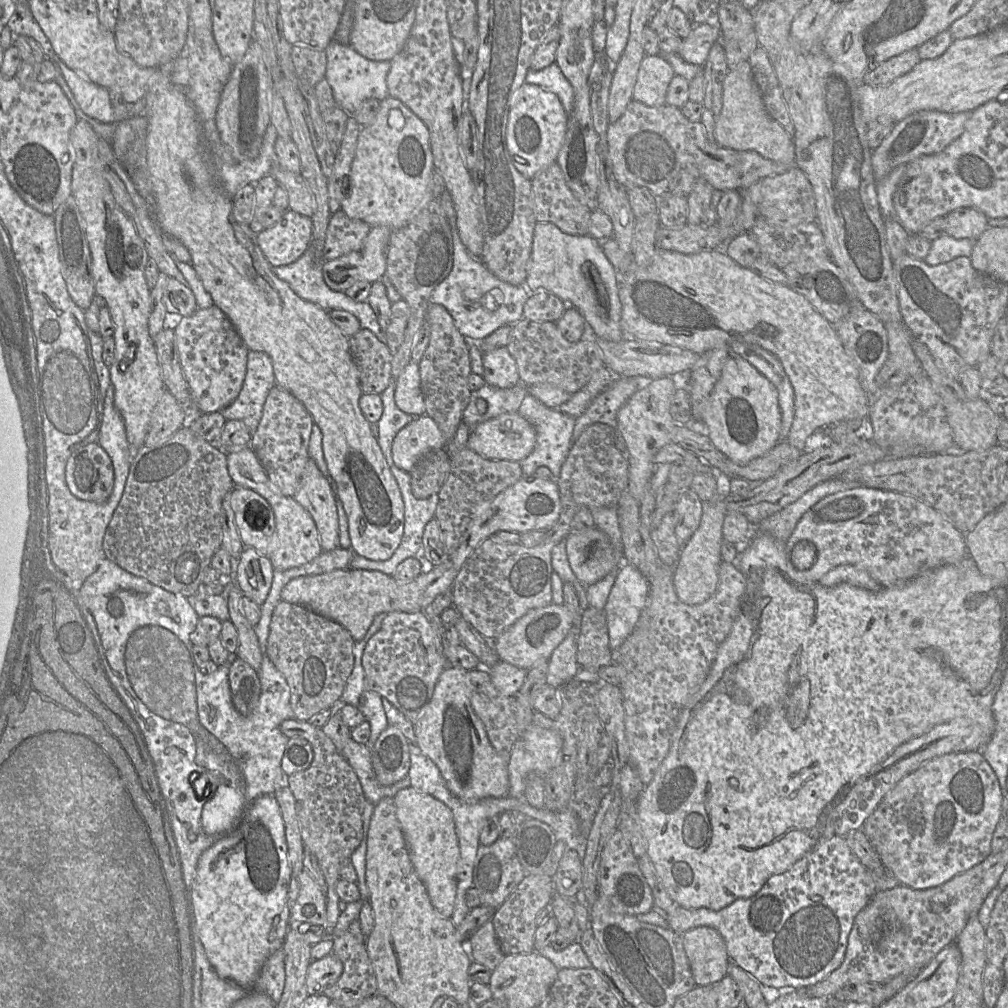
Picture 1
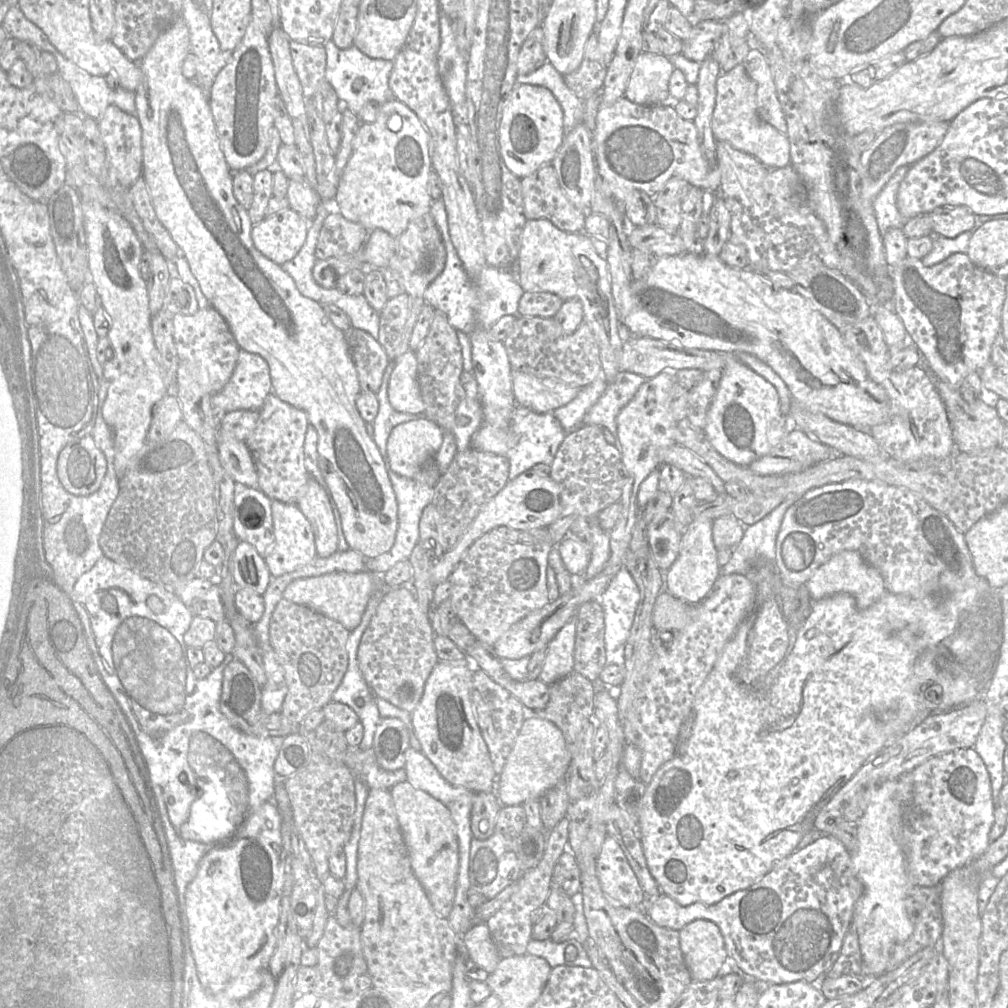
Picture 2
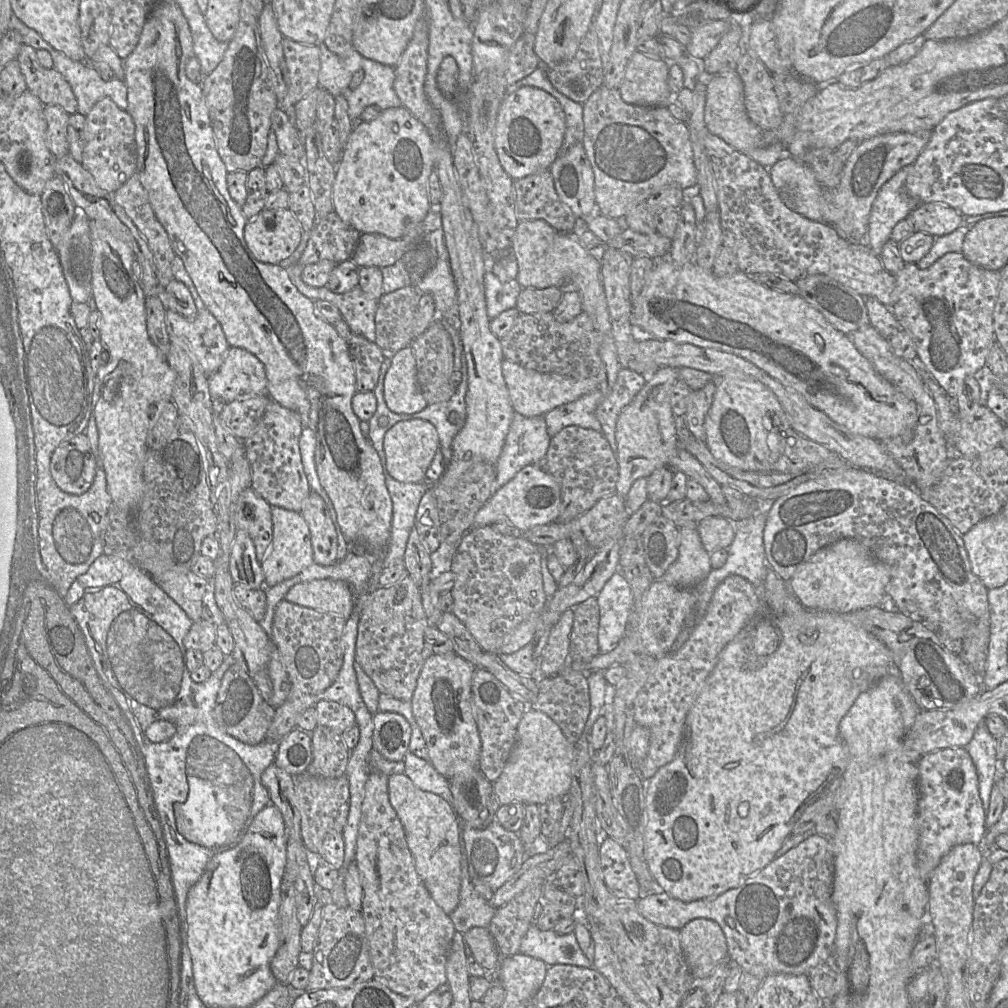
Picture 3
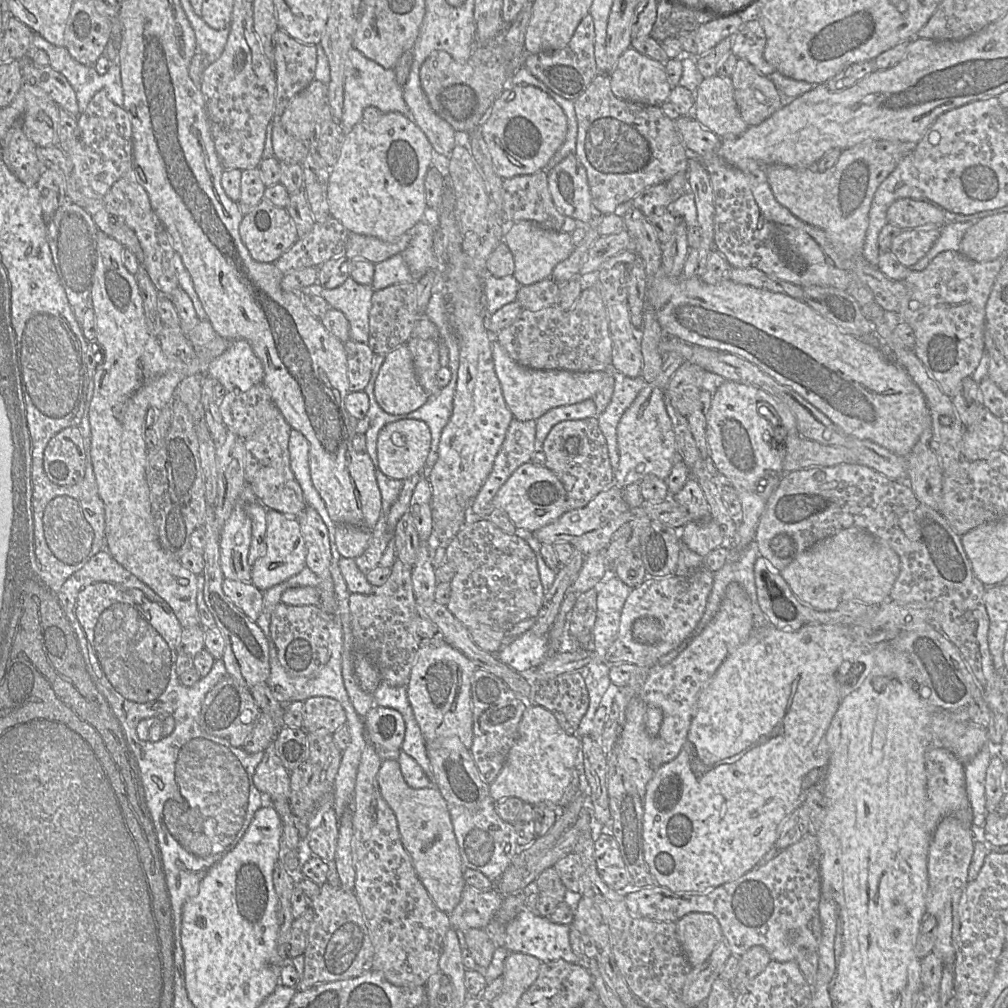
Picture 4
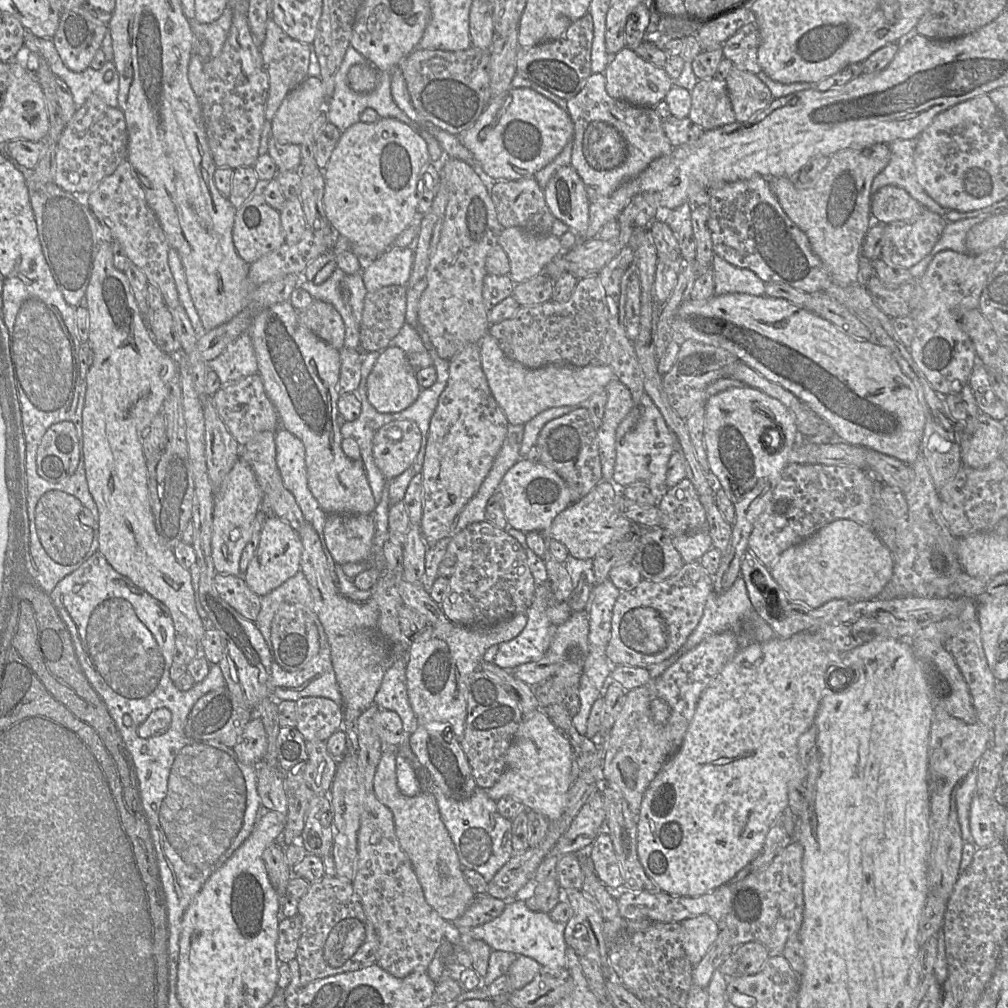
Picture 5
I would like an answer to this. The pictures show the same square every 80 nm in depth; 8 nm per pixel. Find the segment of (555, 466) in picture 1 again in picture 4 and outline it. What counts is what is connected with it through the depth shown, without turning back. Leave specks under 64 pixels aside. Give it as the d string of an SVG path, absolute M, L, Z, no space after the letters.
M514 417L512 418L504 441L495 457L493 467L488 478L485 480L476 496L472 499L470 505L467 505L465 511L465 524L471 524L479 521L480 519L486 520L486 515L488 515L491 510L494 509L490 507L491 500L500 487L519 466L530 462L532 455L536 451L535 435L536 420L520 421Z

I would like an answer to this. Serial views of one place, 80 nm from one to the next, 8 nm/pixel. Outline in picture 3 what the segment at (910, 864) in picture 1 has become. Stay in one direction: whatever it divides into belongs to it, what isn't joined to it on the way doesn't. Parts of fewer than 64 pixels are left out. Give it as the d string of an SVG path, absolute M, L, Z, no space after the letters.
M946 748L928 753L918 762L918 852L917 866L921 878L928 883L943 857L955 846L972 843L982 845L986 827L986 811L979 795L976 767L966 748Z

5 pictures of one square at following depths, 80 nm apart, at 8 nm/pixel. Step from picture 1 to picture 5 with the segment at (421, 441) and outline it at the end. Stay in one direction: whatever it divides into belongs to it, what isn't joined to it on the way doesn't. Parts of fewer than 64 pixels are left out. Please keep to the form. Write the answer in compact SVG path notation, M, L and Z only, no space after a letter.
M410 420L392 421L376 432L374 462L387 480L399 476L414 463L421 440L419 427Z

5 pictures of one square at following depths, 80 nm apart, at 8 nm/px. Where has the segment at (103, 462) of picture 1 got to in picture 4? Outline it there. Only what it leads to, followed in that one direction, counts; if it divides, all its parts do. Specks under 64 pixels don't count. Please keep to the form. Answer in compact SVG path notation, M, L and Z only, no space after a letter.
M67 427L50 439L44 450L43 467L57 485L75 485L83 479L86 450L79 427Z

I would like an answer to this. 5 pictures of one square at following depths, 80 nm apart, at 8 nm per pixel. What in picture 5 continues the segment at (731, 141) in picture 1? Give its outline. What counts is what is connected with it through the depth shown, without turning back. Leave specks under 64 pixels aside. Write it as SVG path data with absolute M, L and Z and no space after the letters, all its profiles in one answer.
M715 77L698 80L691 91L688 118L704 130L715 129L737 121L726 80L718 80Z

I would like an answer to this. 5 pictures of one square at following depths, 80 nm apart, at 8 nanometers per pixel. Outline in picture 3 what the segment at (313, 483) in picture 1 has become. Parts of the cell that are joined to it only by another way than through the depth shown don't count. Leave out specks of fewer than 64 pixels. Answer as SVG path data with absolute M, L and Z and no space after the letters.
M311 491L300 513L310 530L313 562L322 566L336 562L337 534L323 498Z

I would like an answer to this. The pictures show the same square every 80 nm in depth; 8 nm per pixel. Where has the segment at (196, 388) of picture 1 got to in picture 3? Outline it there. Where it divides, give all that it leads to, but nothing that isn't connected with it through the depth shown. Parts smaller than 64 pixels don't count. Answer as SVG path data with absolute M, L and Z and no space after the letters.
M166 309L165 326L170 342L189 348L207 376L221 367L230 346L220 323L208 310L187 319Z

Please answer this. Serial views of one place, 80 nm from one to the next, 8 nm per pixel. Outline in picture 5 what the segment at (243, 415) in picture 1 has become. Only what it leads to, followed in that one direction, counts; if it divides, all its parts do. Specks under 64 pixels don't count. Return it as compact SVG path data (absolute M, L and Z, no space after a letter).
M248 333L241 334L222 354L206 364L208 370L213 370L217 373L222 386L258 373L258 362Z

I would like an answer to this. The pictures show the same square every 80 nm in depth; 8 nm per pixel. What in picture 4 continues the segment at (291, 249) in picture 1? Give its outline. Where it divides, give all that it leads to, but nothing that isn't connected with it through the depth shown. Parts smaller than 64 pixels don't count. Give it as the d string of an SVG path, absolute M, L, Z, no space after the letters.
M265 197L249 213L242 216L239 235L250 256L260 263L274 263L299 239L287 210L274 206Z

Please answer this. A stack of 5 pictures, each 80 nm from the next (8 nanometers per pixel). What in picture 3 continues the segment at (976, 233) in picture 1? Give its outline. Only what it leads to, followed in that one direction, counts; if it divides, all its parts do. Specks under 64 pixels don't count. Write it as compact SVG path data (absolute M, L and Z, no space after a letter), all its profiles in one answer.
M943 203L920 204L907 218L916 231L934 237L949 234L962 224L962 214Z

